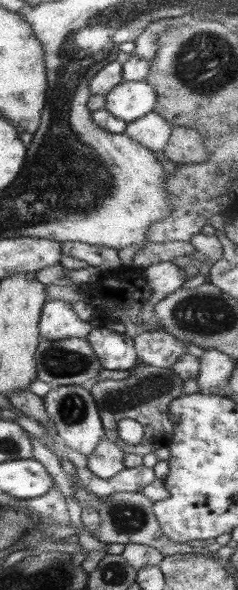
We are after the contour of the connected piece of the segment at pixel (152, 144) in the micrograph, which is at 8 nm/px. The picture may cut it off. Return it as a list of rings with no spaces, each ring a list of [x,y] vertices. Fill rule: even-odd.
[[[155,111],[128,122],[124,133],[137,144],[149,149],[153,154],[162,150],[169,139],[172,125],[161,118]]]

